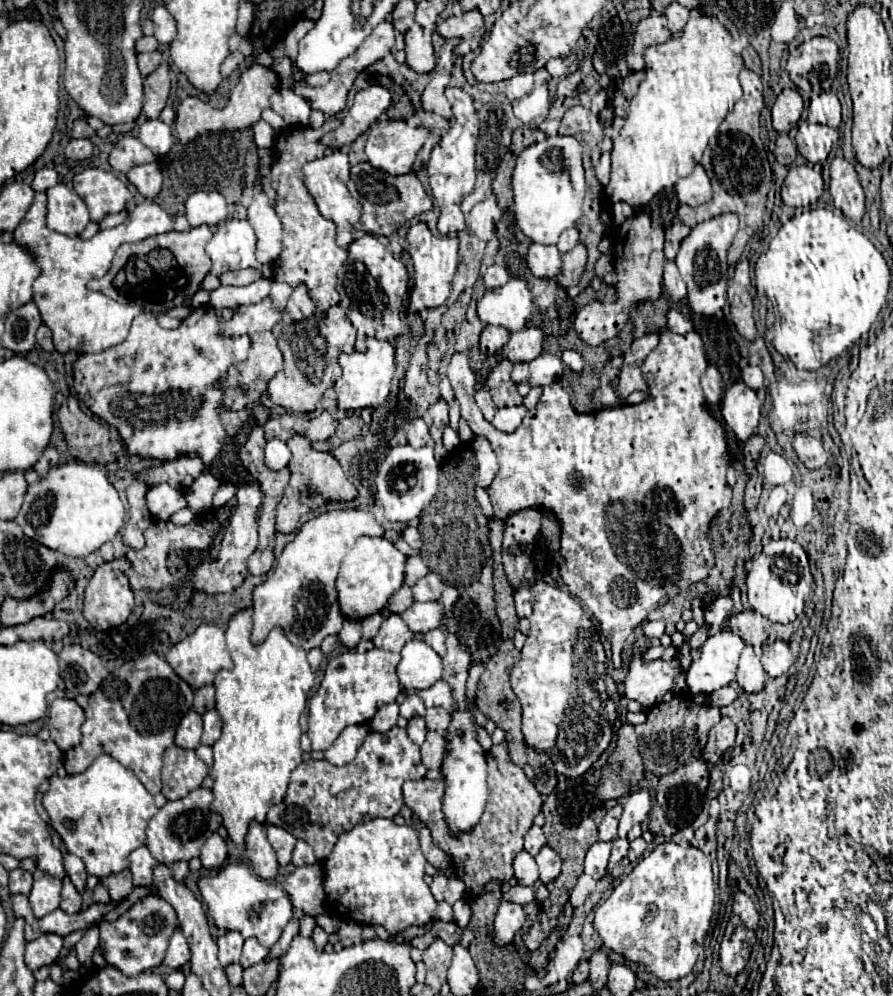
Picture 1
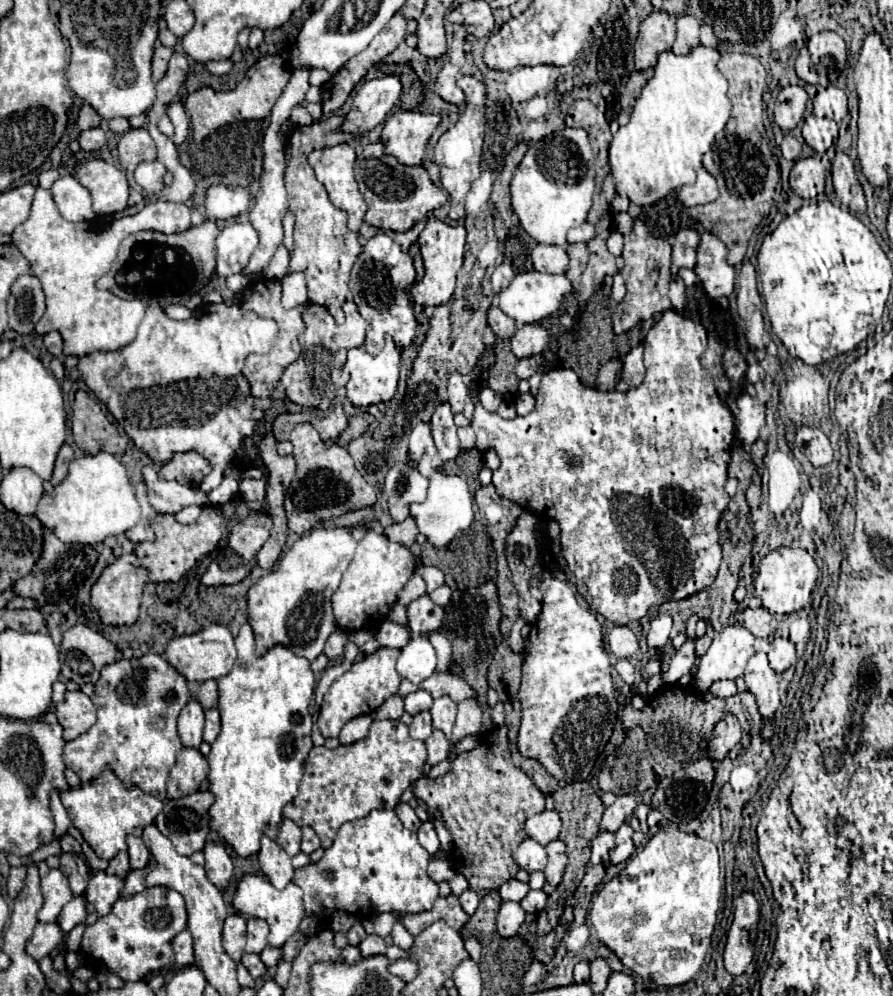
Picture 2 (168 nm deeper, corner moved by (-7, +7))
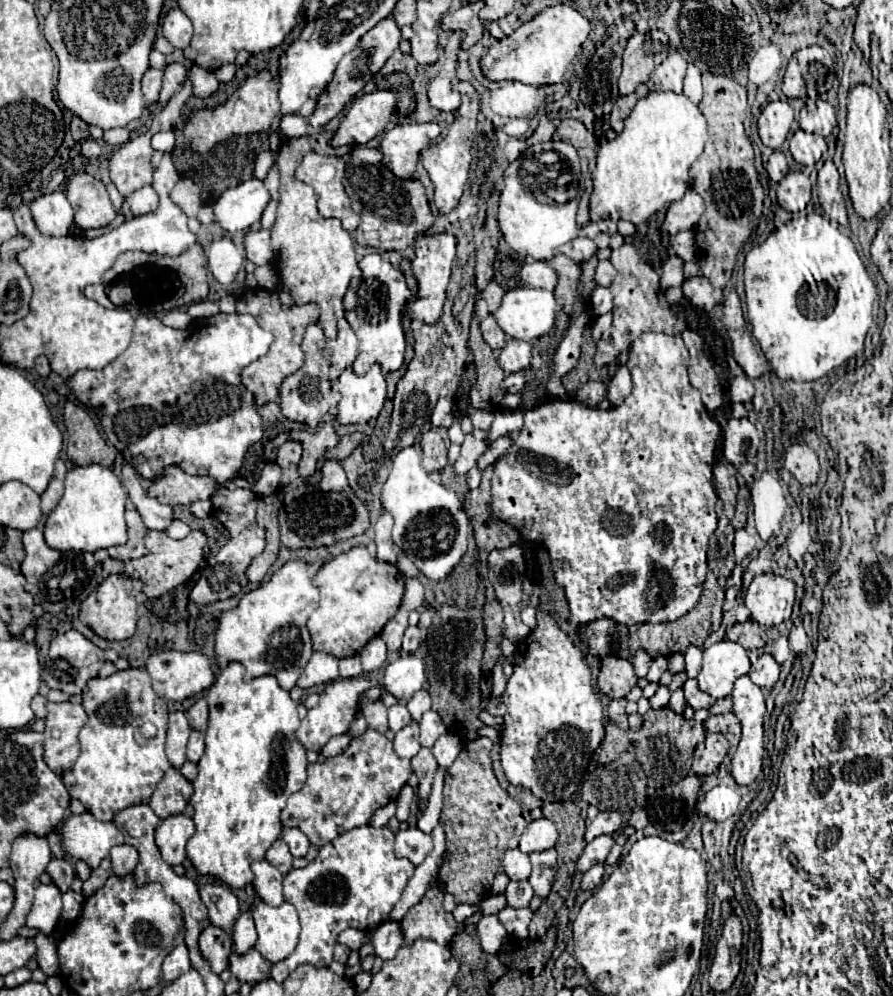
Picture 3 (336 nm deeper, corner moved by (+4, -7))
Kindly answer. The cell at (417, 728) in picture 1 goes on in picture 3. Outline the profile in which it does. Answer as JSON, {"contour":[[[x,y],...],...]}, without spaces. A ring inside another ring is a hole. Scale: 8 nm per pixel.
{"contour":[[[409,722],[405,728],[401,728],[393,738],[393,750],[399,758],[413,758],[421,746],[419,746],[419,724]]]}

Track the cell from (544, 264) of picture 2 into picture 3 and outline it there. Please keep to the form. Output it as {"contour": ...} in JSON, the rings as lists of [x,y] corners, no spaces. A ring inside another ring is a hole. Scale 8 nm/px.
{"contour":[[[527,262],[519,270],[521,282],[527,288],[543,288],[543,290],[553,290],[557,284],[555,270],[547,266],[545,262]]]}

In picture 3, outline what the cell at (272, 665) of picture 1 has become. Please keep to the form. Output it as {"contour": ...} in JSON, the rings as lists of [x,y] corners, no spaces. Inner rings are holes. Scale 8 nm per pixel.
{"contour":[[[231,662],[223,668],[215,684],[207,690],[209,700],[209,728],[205,732],[205,754],[199,760],[199,774],[193,780],[193,822],[195,834],[187,842],[187,858],[201,876],[213,876],[229,888],[245,888],[253,882],[251,862],[263,860],[267,848],[281,836],[279,814],[287,804],[287,798],[301,790],[305,784],[305,748],[295,740],[299,726],[297,704],[289,698],[287,690],[281,690],[273,676],[261,676],[253,680],[241,680],[245,674],[239,662]]]}

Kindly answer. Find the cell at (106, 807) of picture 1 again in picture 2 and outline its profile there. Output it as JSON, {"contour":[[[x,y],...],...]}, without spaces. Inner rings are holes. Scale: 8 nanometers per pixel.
{"contour":[[[104,768],[94,780],[82,782],[78,788],[60,790],[60,800],[68,810],[72,824],[80,830],[96,856],[104,860],[112,860],[118,852],[126,852],[126,838],[142,836],[144,828],[150,826],[164,808],[162,800],[142,792],[138,786],[126,788],[110,768]]]}

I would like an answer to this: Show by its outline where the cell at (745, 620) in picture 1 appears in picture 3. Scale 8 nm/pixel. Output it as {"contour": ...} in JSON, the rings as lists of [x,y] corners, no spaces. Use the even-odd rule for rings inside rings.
{"contour":[[[747,620],[745,624],[735,624],[729,628],[729,638],[739,642],[745,650],[755,650],[765,646],[765,632],[759,628],[757,622]]]}

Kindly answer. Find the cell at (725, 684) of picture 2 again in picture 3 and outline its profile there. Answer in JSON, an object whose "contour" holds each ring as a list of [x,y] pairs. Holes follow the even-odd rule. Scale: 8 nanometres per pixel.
{"contour":[[[689,678],[689,680],[683,684],[683,692],[685,692],[685,700],[687,700],[687,704],[689,704],[693,710],[709,708],[709,706],[713,704],[713,698],[711,698],[709,694],[705,694],[705,692],[699,690],[697,680],[691,680],[691,678]]]}

